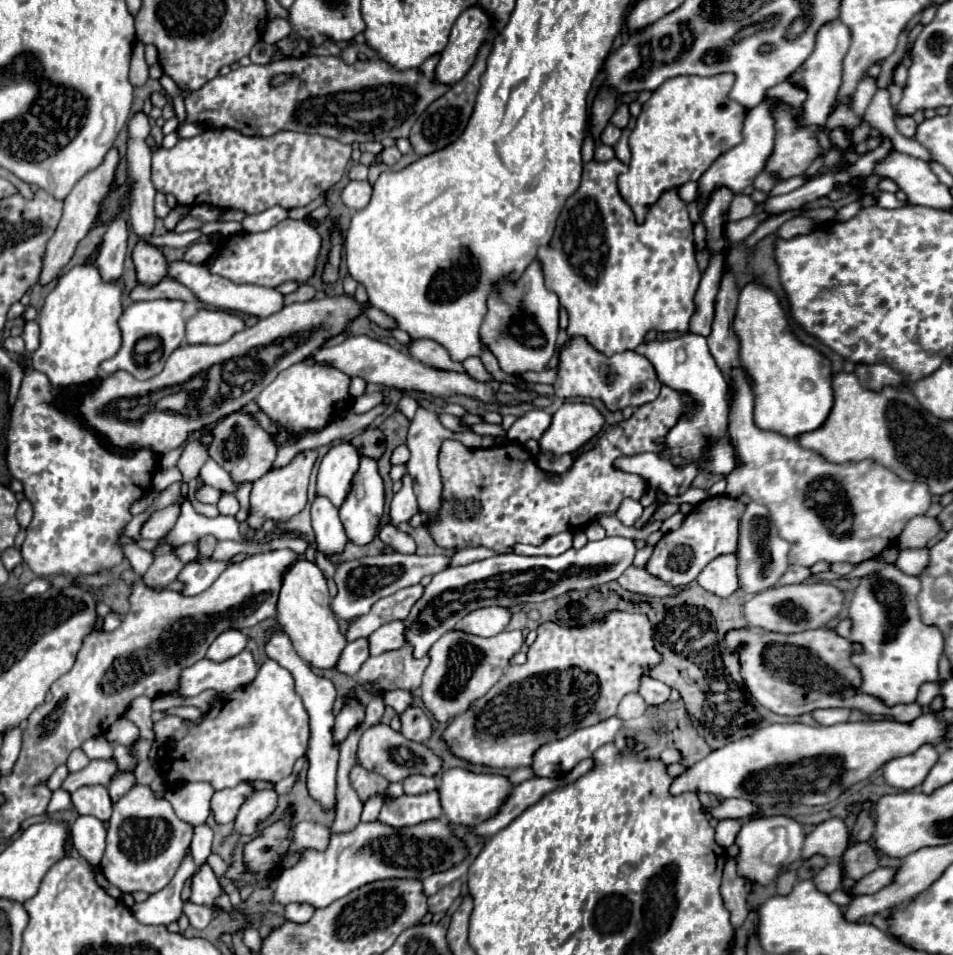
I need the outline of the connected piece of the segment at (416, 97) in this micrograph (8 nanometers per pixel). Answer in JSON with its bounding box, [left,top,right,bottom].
[186,53,450,143]

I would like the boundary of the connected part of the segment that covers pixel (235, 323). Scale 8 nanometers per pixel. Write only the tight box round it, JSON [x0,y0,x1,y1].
[186,307,244,345]

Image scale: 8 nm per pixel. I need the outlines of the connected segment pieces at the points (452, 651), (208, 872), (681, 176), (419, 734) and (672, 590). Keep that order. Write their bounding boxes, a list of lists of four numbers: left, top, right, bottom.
[[422,629,524,721],[190,863,222,907],[618,73,746,221],[400,705,432,741],[618,567,680,597]]

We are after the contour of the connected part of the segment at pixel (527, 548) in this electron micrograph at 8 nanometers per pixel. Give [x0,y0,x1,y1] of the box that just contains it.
[516,533,572,555]

